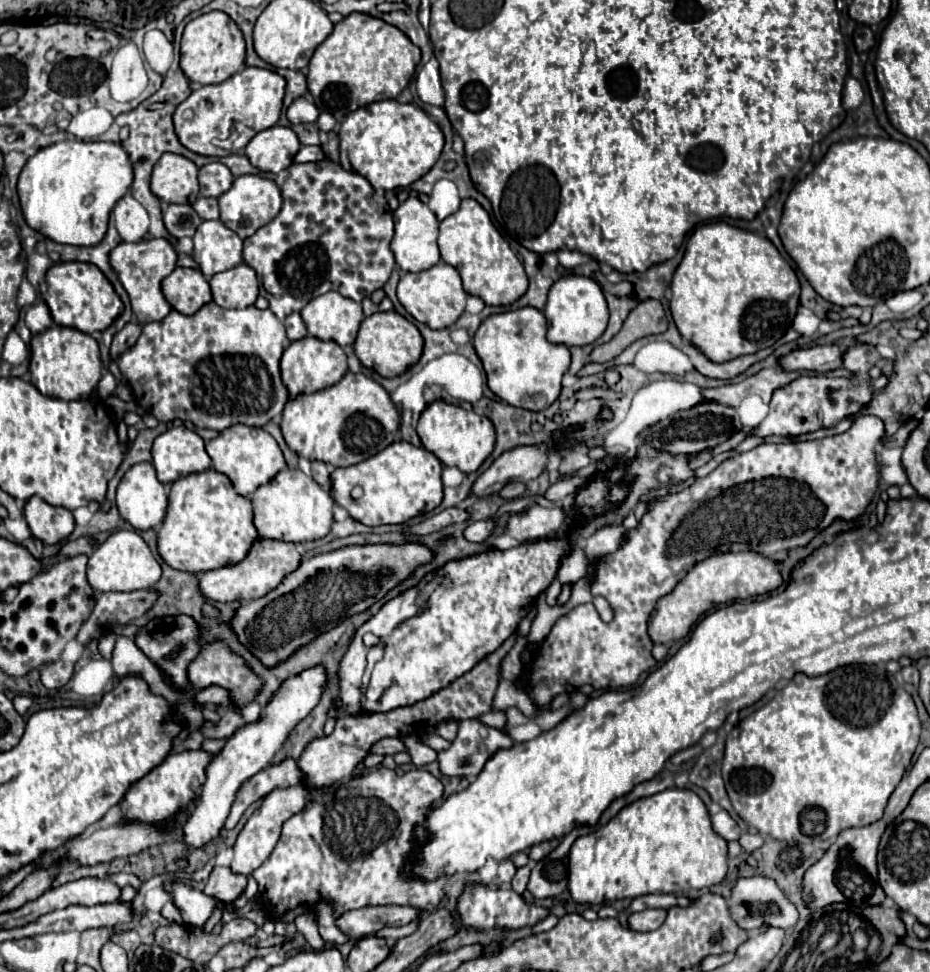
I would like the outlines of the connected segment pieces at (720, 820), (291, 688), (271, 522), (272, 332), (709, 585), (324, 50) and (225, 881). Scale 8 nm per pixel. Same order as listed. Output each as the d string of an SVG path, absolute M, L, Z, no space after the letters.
M720 811L720 813L716 813L716 815L712 815L712 827L714 827L714 831L720 835L720 837L724 837L726 841L734 841L734 839L738 839L740 837L740 827L738 827L738 823L728 815L728 811Z
M312 665L308 669L302 669L296 675L290 675L280 683L280 687L272 693L272 699L262 709L262 715L258 721L246 723L238 727L232 737L226 741L226 745L212 757L212 761L206 767L206 783L202 797L196 801L196 807L184 825L184 841L192 847L202 847L210 839L218 837L220 829L224 827L224 821L228 817L230 805L234 801L234 793L238 791L238 785L246 781L246 777L252 777L266 765L270 765L274 753L282 747L282 743L288 739L290 731L318 705L324 687L328 681L328 673L324 665Z
M282 469L272 481L260 485L252 495L252 505L254 525L262 539L278 539L292 543L314 541L328 535L334 521L332 519L334 499L300 469Z
M210 301L194 315L182 315L172 309L162 321L146 323L136 345L118 357L118 367L138 407L162 423L182 419L194 423L198 429L216 431L238 423L262 427L278 417L288 401L288 389L280 379L280 357L288 345L290 339L286 337L284 323L270 309L260 311L254 305L246 309L224 309Z
M744 551L744 553L720 553L720 555L710 555L704 561L696 563L684 579L678 581L674 591L668 595L660 597L652 617L648 621L648 635L652 643L664 643L668 645L670 641L678 641L688 635L692 625L698 621L702 613L708 609L730 603L734 599L748 599L752 595L764 595L774 591L782 583L782 577L778 573L778 567L772 559L754 553L754 551Z
M352 13L336 23L328 39L314 51L308 63L308 91L320 111L344 121L358 107L396 99L410 83L418 63L420 49L398 27L366 13Z
M214 867L206 881L204 893L220 903L232 903L242 895L247 881L247 876L230 873L230 867Z

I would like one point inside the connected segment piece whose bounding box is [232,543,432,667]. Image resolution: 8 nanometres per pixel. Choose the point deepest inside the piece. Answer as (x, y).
(315, 597)

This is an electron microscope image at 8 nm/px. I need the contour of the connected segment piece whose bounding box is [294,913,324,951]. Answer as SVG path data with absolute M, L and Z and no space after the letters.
M302 913L302 915L298 915L294 919L294 925L296 925L296 931L300 935L304 935L304 939L312 945L312 949L316 949L316 951L324 949L324 941L318 935L318 925L316 925L316 915L314 913Z

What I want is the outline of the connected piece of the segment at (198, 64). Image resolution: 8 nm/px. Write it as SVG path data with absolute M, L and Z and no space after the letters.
M210 11L192 19L184 27L184 35L180 41L180 67L190 81L198 81L202 85L222 83L242 67L244 57L246 47L242 31L226 13Z

